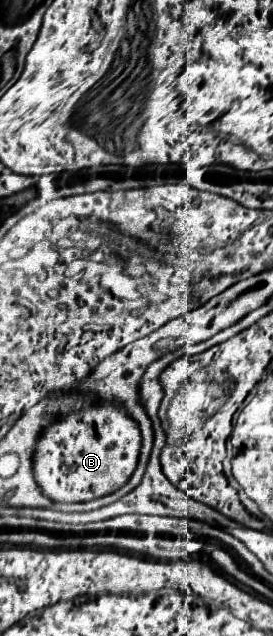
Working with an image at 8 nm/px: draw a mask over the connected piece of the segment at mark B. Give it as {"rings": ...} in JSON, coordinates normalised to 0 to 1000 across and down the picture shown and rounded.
{"rings":[[[333,637],[201,662],[158,678],[121,719],[136,759],[194,788],[289,791],[377,781],[436,769],[480,750],[502,731],[509,703],[516,687],[502,665],[465,656],[458,646],[392,637]]]}

